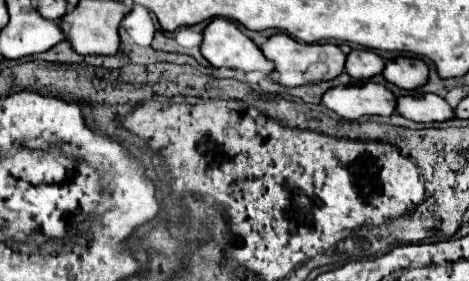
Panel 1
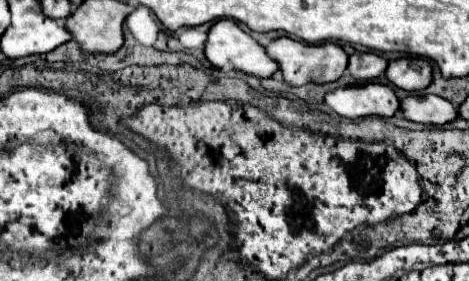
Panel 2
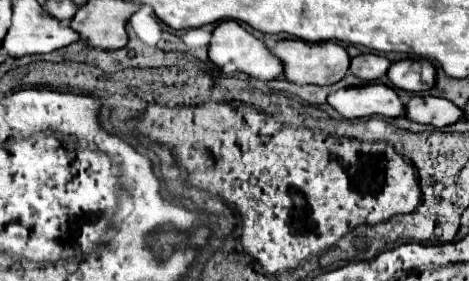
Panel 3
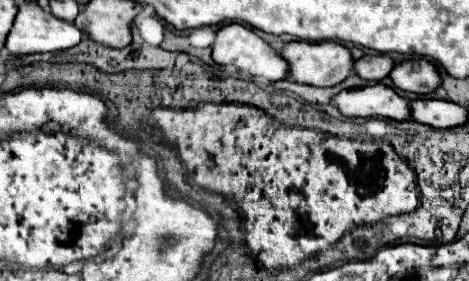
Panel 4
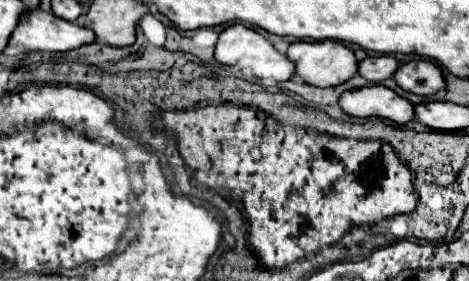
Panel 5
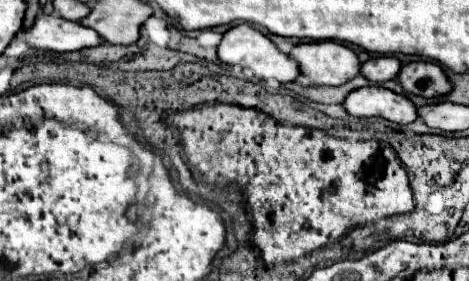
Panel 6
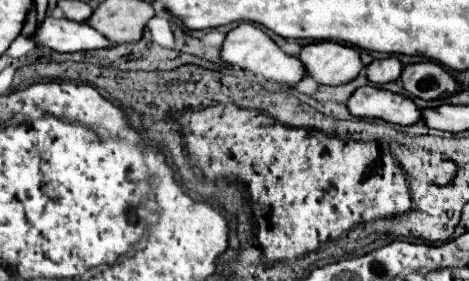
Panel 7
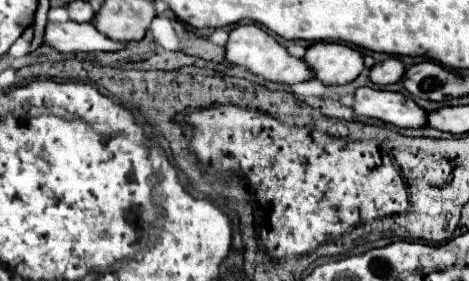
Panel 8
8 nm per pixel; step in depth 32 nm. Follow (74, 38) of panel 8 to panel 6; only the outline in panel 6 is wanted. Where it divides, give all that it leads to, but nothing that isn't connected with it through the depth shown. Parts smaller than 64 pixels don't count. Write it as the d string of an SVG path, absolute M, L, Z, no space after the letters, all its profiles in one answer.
M38 14L34 26L28 32L20 30L16 38L22 38L32 48L52 50L52 52L74 52L104 44L104 40L96 30L86 28L78 22L46 14Z

